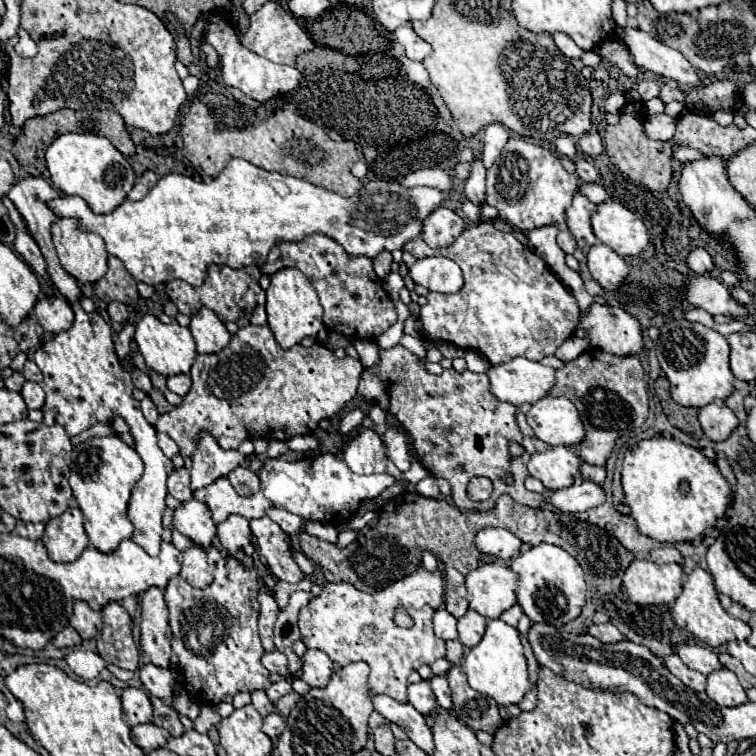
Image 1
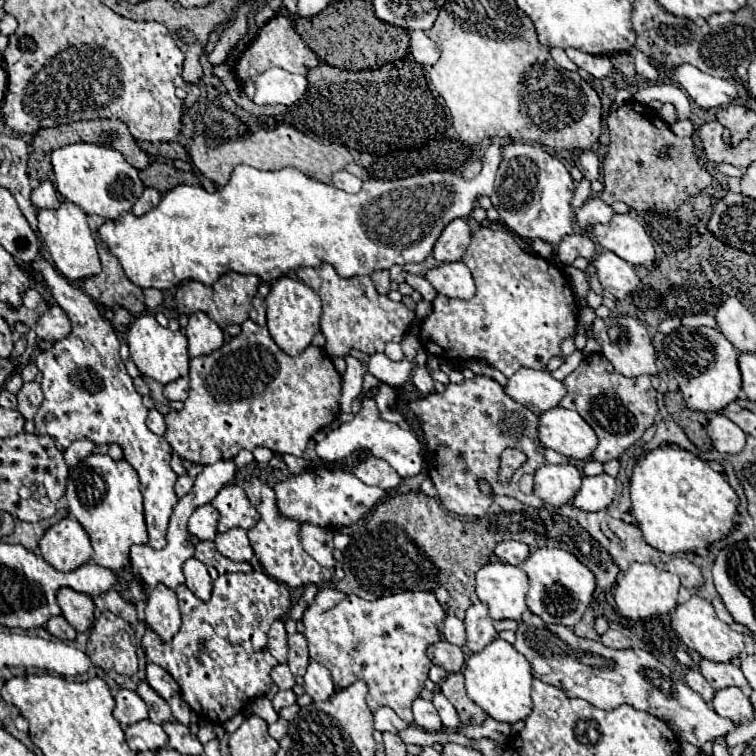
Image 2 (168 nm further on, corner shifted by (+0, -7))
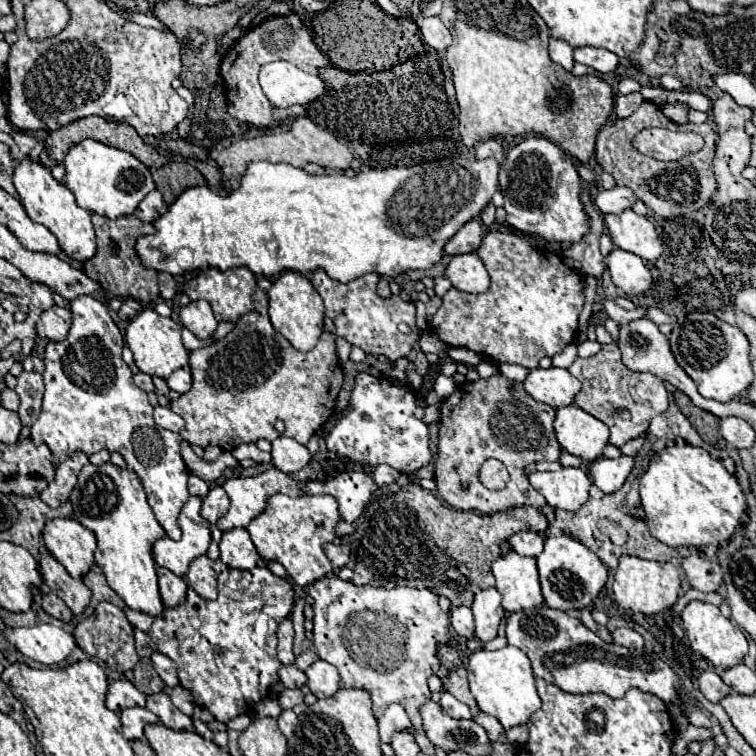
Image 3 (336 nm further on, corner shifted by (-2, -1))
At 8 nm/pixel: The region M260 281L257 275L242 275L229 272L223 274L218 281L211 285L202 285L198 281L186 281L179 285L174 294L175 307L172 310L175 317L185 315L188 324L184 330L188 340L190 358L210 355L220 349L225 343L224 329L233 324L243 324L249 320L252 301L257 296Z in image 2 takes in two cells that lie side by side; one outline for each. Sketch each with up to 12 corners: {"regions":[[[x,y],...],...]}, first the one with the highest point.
{"regions":[[[223,274],[211,286],[186,281],[175,317],[205,313],[221,330],[249,320],[261,282]],[[194,313],[184,335],[190,358],[224,345],[224,330],[208,315]]]}

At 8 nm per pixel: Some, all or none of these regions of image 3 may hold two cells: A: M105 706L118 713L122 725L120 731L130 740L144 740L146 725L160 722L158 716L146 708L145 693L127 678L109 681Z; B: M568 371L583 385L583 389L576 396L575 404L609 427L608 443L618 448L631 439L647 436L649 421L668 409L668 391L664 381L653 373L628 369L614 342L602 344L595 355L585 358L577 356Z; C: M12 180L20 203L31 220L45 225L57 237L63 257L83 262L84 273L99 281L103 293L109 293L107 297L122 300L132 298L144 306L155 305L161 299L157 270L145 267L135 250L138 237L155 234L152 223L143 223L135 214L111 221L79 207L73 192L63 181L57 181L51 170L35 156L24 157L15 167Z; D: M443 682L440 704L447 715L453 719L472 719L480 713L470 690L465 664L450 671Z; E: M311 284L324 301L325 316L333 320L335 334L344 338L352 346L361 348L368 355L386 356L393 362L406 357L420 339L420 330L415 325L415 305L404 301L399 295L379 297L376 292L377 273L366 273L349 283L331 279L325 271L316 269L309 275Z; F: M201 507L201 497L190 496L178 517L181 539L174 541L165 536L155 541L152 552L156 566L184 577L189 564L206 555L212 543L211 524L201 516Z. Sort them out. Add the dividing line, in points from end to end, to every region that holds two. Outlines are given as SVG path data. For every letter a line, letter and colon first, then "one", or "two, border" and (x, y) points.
A: two, border (145, 707), (128, 706), (118, 713)
B: one
C: two, border (92, 213), (90, 221), (94, 230), (95, 251), (83, 262)
D: two, border (444, 691), (447, 690), (464, 702), (473, 714)
E: one
F: one

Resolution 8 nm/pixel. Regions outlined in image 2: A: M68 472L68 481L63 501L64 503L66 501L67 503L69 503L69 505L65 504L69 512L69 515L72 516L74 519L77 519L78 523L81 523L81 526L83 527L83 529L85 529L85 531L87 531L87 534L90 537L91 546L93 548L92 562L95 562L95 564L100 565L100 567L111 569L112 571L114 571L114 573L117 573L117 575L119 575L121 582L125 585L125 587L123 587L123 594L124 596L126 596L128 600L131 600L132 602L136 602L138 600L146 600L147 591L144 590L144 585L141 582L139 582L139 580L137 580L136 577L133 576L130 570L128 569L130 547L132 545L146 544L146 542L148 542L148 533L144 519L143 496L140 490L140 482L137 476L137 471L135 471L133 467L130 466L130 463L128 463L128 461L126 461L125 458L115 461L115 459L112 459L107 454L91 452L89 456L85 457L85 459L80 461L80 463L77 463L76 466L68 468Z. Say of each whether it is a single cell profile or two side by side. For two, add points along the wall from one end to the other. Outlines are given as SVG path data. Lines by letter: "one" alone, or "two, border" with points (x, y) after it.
A: one

